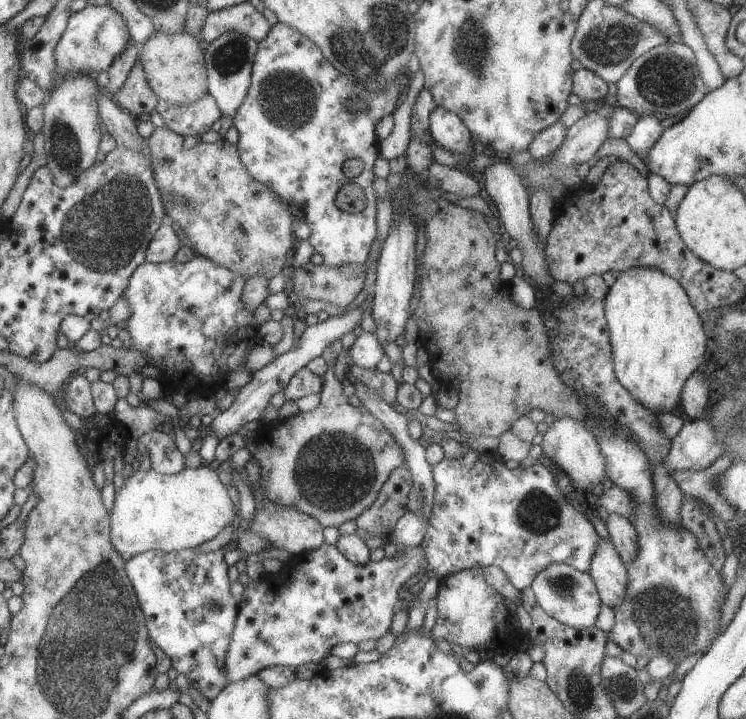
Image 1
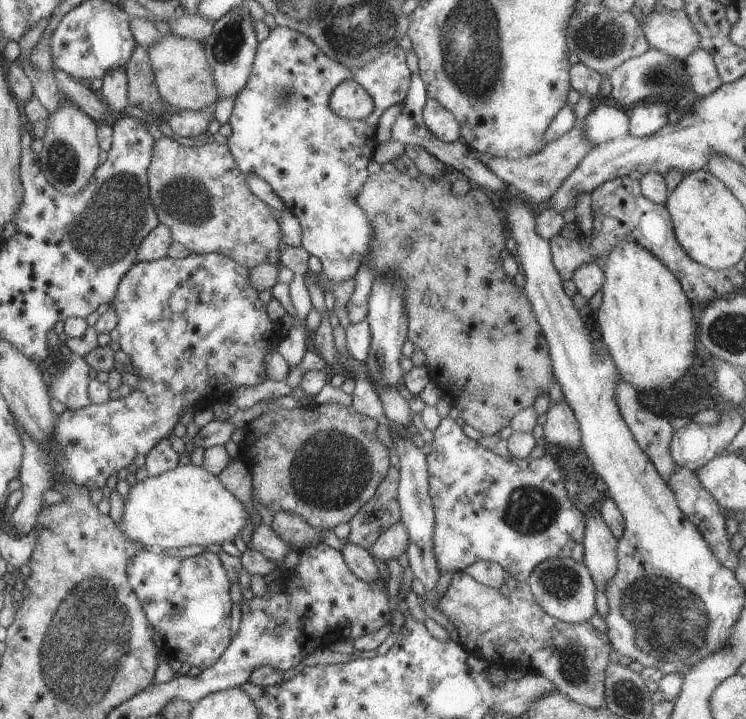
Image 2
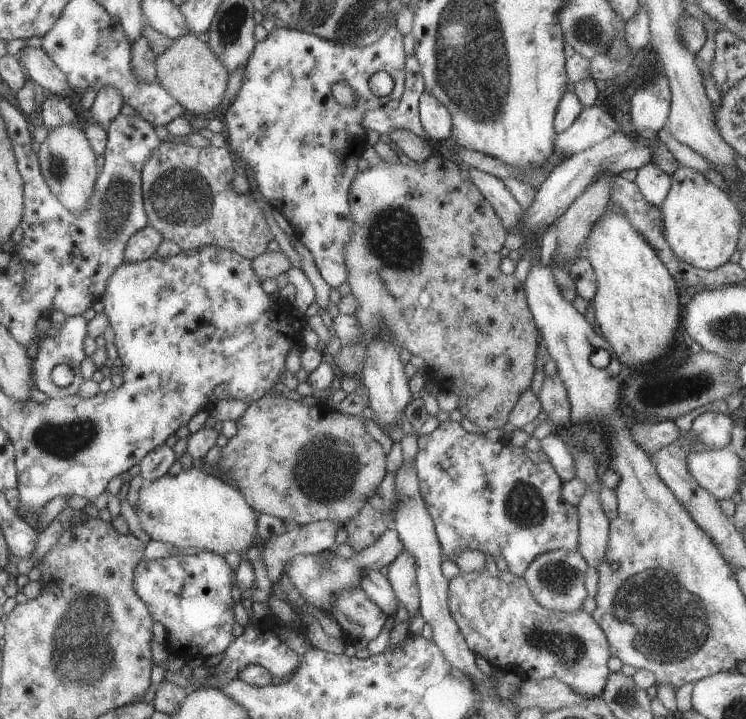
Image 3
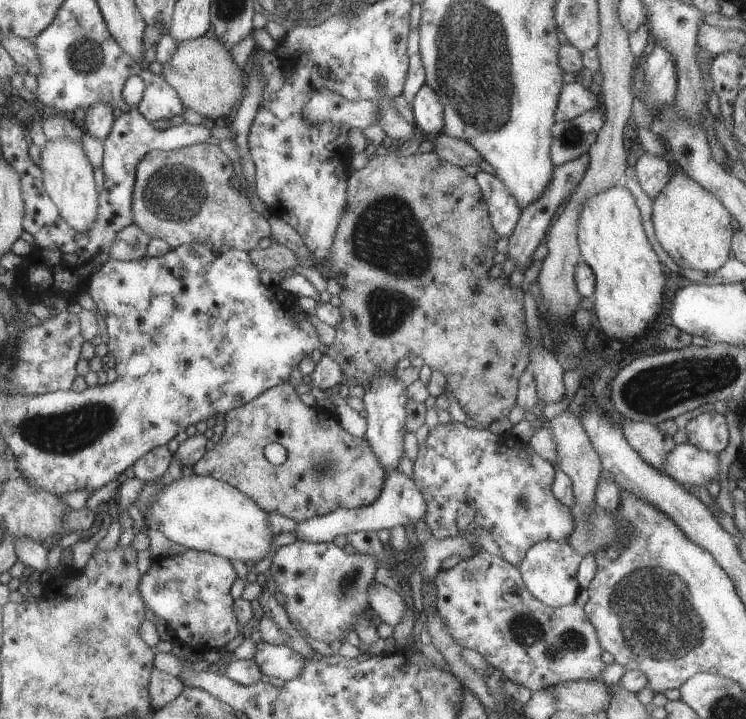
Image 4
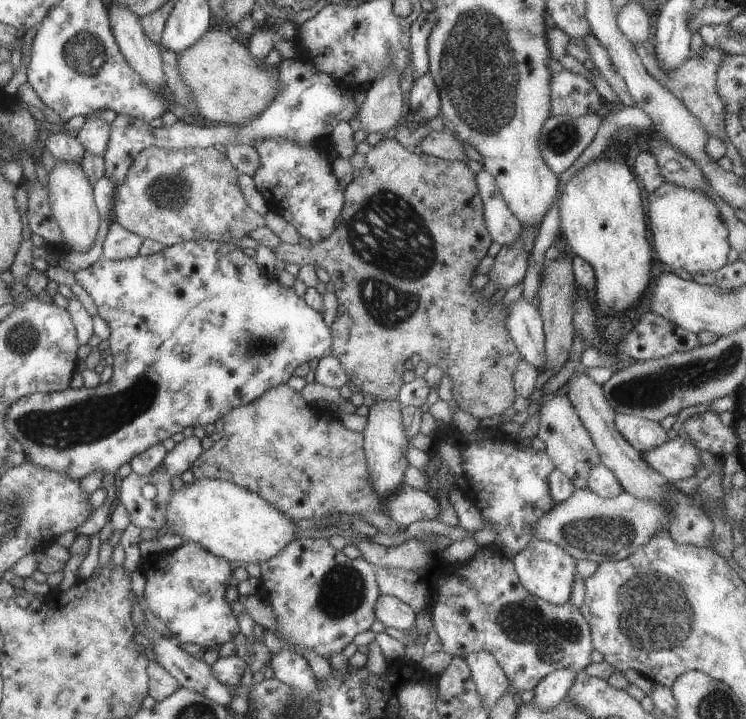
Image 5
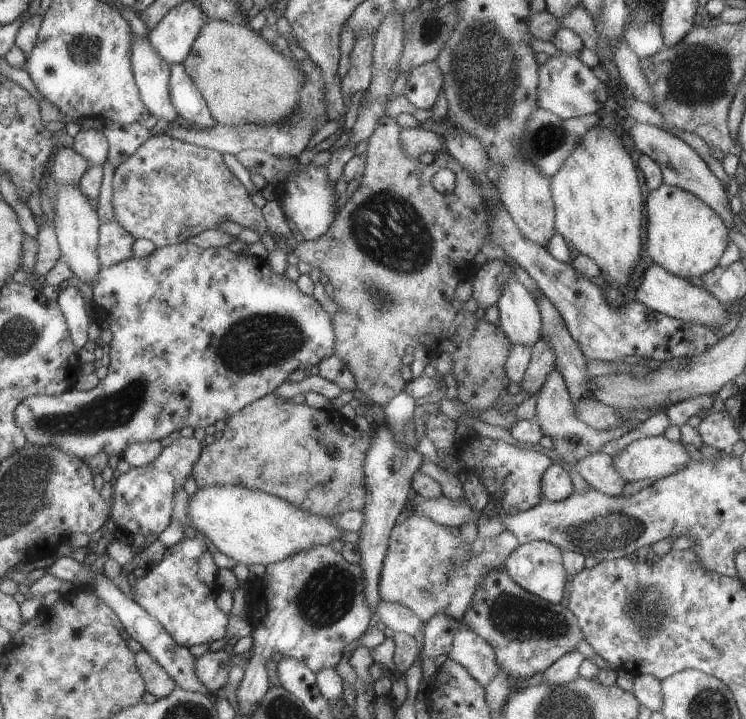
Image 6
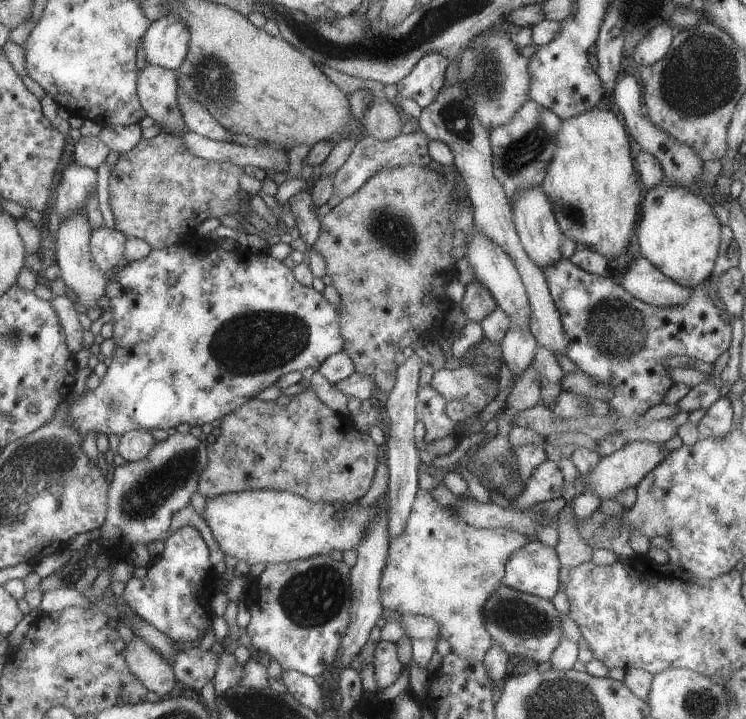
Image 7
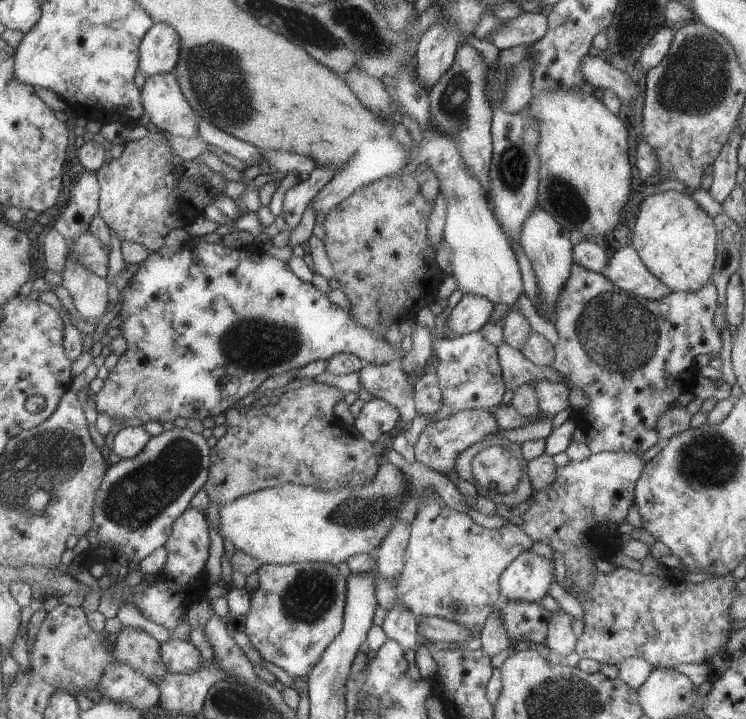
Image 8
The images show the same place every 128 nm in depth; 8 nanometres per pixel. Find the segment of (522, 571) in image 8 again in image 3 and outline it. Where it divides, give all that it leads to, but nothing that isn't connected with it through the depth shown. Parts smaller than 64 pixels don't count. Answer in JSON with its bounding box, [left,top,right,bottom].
[522,549,588,613]

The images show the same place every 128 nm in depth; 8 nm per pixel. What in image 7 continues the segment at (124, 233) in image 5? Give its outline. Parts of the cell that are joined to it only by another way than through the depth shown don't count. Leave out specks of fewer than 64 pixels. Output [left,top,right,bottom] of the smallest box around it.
[91,224,126,272]

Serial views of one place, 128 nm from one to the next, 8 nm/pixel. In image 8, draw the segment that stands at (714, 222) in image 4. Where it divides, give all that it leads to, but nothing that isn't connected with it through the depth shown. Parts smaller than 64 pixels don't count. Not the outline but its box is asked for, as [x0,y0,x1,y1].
[630,190,717,291]

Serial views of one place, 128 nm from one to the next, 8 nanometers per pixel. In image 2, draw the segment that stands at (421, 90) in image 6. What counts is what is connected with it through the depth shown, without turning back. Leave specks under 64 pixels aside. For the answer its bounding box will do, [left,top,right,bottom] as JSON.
[422,98,460,143]

